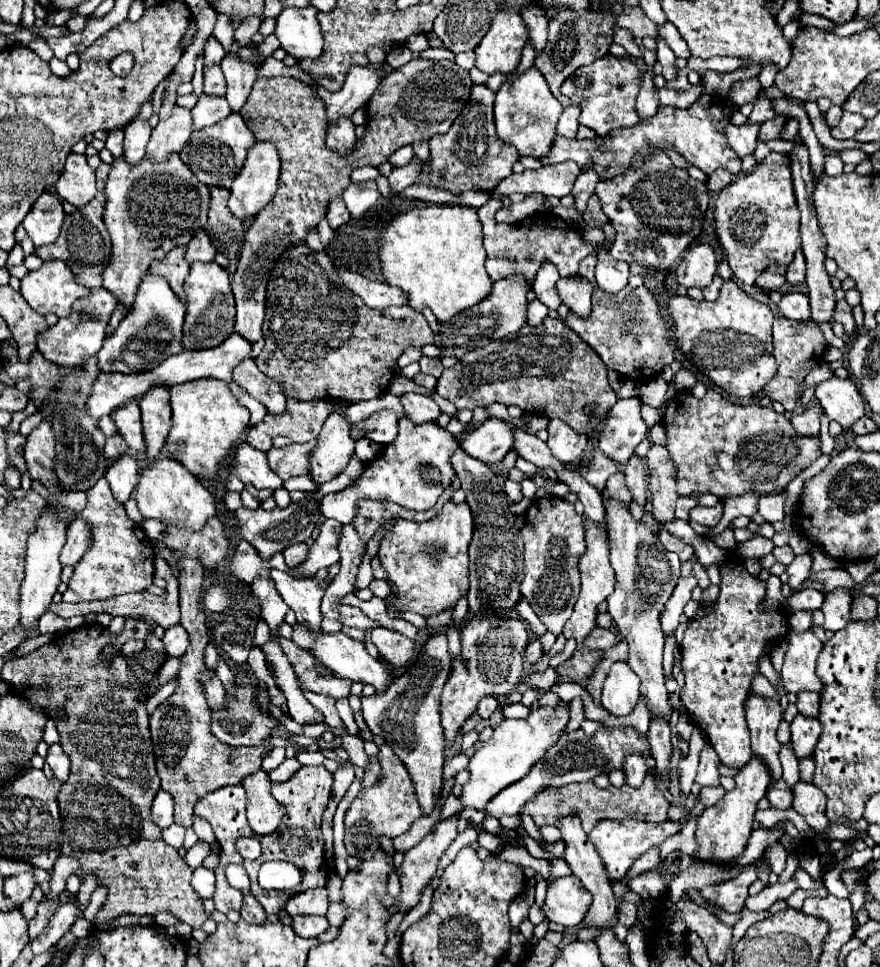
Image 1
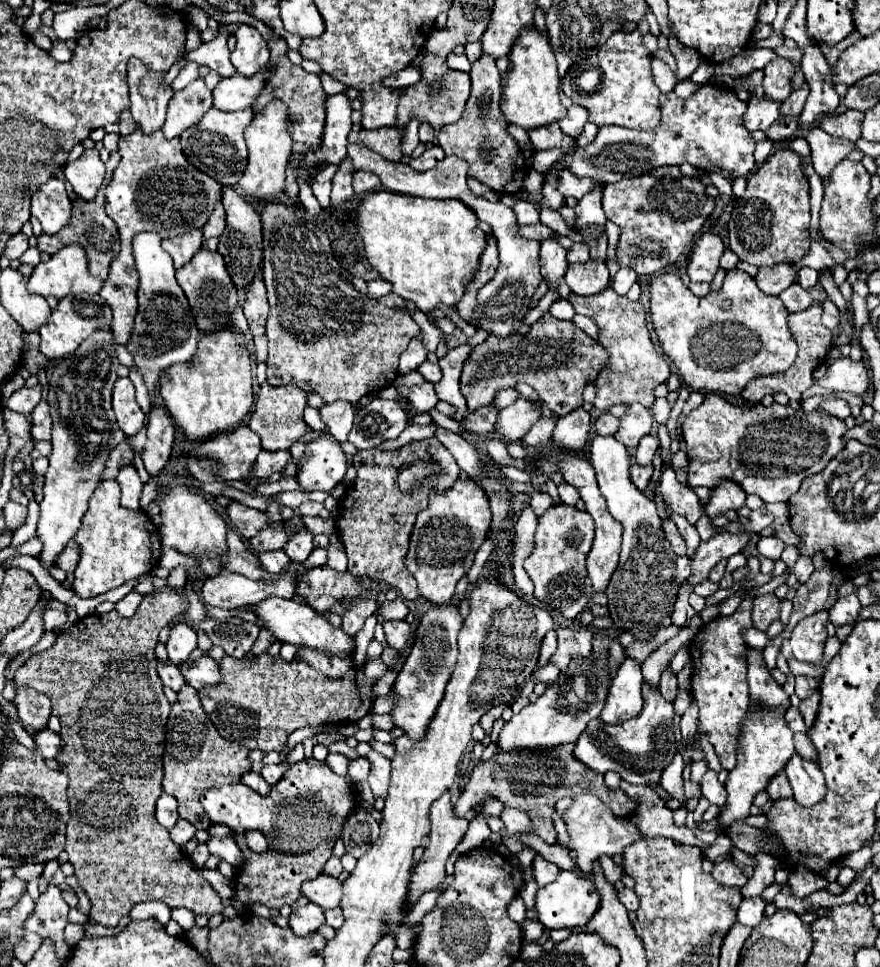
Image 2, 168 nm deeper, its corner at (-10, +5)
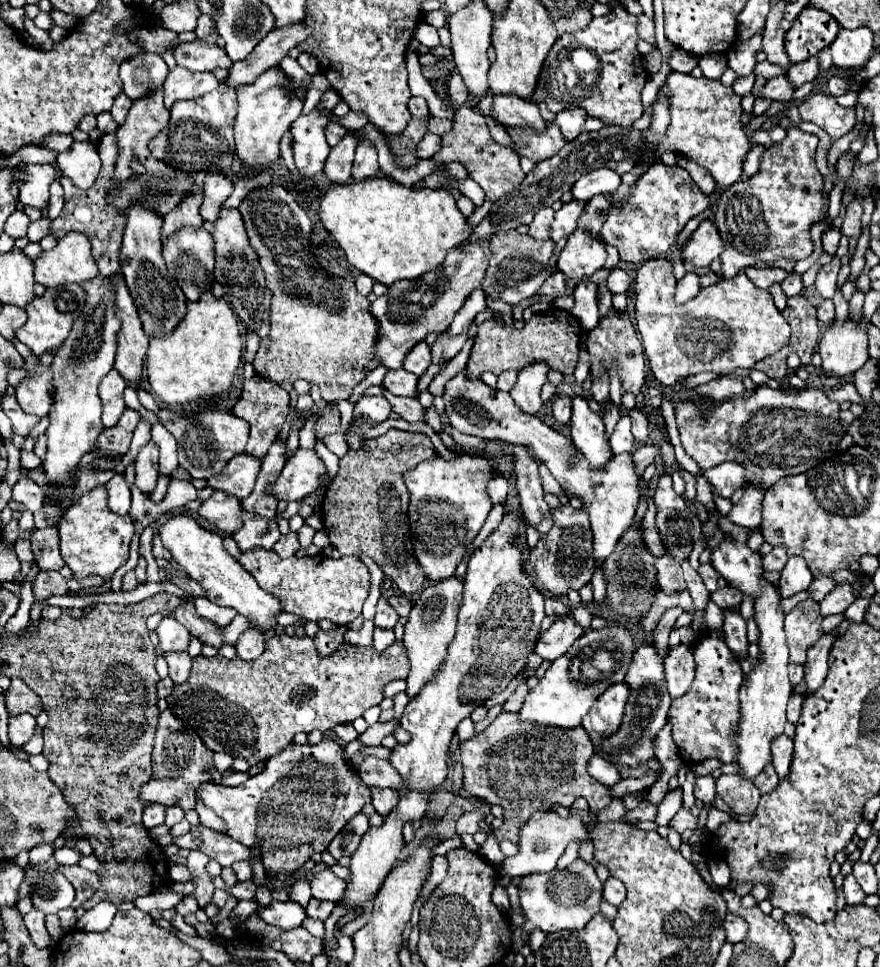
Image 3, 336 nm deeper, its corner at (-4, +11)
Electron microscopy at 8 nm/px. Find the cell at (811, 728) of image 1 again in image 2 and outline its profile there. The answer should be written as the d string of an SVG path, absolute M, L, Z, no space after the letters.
M815 691L813 695L809 695L807 699L801 699L799 711L801 711L801 715L803 715L807 727L811 727L811 721L815 721L817 709L819 709L819 691Z

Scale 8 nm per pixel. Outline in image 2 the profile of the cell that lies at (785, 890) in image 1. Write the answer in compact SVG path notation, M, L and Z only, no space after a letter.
M753 897L753 899L743 899L739 909L737 909L737 921L745 927L751 927L755 929L761 919L763 919L763 909L765 909L765 903L761 897Z

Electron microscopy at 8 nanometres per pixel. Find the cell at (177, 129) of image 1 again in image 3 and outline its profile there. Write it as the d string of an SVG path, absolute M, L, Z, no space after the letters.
M175 67L169 71L167 81L165 81L165 107L167 111L177 99L197 99L205 93L211 93L217 89L219 81L215 79L213 73L193 73L185 67Z

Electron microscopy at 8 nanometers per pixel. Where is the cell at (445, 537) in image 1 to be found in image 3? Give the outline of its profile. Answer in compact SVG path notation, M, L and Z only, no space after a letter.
M461 453L453 461L445 461L441 457L429 459L405 473L405 485L411 493L409 523L411 523L415 559L421 565L421 569L429 581L443 581L445 577L451 577L455 573L455 567L461 563L467 545L473 543L479 529L483 527L483 523L491 511L491 501L485 493L485 485L491 479L491 473L493 473L493 463L489 459L471 457L465 453Z

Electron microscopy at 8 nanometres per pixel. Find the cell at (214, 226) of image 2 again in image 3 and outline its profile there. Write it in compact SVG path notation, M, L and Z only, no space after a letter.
M207 175L203 183L203 205L201 217L203 221L215 223L219 217L219 209L223 201L233 193L233 183L223 175Z

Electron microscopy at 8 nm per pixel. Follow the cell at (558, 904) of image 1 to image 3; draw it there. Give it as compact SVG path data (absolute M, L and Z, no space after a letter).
M575 861L563 871L555 869L549 873L525 875L519 887L519 897L527 923L523 927L513 927L513 941L517 947L523 945L523 935L531 933L535 927L543 929L545 933L563 929L583 929L587 921L599 911L599 903L603 897L603 883L597 879L595 869L591 865Z

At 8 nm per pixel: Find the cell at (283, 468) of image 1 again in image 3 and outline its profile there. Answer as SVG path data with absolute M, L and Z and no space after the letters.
M241 453L229 461L223 473L209 477L207 485L213 489L221 489L229 495L235 495L239 501L243 501L253 491L259 469L261 469L261 461L257 461L257 457L249 457L247 453Z

